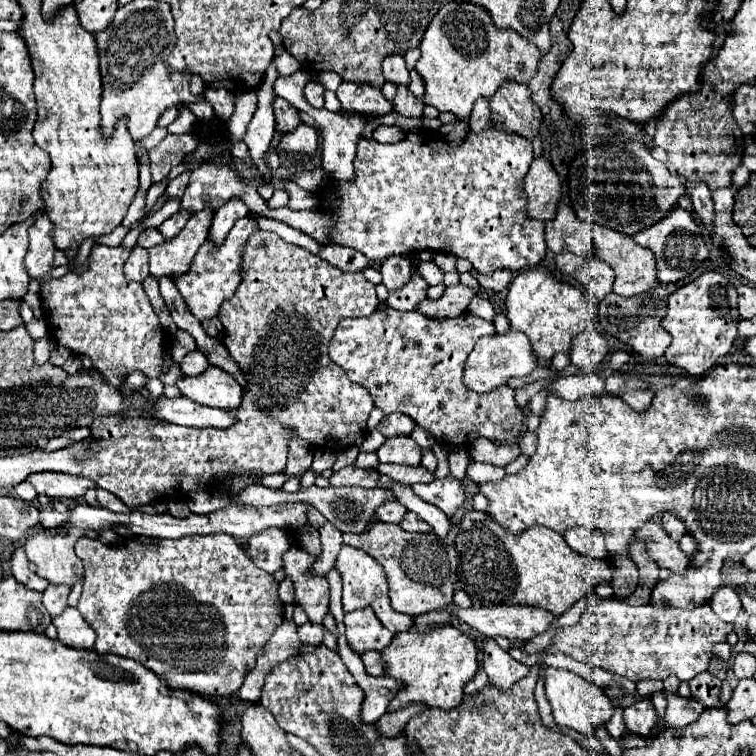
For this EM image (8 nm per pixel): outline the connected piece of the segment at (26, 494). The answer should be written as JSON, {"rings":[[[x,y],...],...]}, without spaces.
{"rings":[[[21,482],[21,484],[19,484],[17,488],[13,488],[13,490],[15,490],[15,496],[21,498],[21,500],[25,500],[25,502],[33,502],[35,496],[37,496],[37,492],[31,488],[29,482]]]}

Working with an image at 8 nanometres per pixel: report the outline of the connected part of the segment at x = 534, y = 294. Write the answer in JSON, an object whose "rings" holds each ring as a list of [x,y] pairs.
{"rings":[[[545,268],[523,270],[511,282],[505,306],[511,328],[527,334],[533,346],[533,354],[539,360],[551,360],[559,352],[569,352],[573,338],[589,326],[593,316],[593,308],[587,304],[583,292],[569,284],[561,284]]]}

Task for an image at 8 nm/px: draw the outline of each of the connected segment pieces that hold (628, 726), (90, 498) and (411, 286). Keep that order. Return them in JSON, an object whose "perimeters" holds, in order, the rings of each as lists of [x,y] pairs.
{"perimeters":[[[[649,698],[639,700],[623,710],[623,722],[627,734],[637,734],[641,738],[647,738],[651,734],[651,728],[655,726],[655,720],[657,720],[657,712]]],[[[95,488],[95,490],[89,490],[85,494],[85,502],[89,506],[95,506],[95,508],[107,508],[111,512],[117,512],[117,514],[129,514],[133,512],[131,508],[127,508],[121,500],[117,500],[117,496],[113,496],[111,492],[105,492],[103,488]]],[[[413,276],[405,288],[399,288],[397,292],[389,292],[387,304],[399,312],[411,312],[417,310],[417,306],[427,300],[427,284],[421,280],[421,276]]]]}

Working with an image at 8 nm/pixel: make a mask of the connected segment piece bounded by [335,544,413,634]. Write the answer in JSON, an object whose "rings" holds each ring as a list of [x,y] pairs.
{"rings":[[[345,546],[341,548],[339,556],[337,556],[337,562],[335,562],[335,568],[341,572],[343,576],[343,612],[351,612],[351,610],[357,610],[357,608],[373,608],[375,616],[379,618],[379,622],[389,630],[389,632],[407,632],[413,618],[409,616],[401,616],[399,612],[393,612],[391,604],[389,604],[389,594],[387,594],[387,576],[385,576],[385,570],[383,566],[371,558],[367,552],[361,552],[361,550],[355,550],[351,546]]]}

